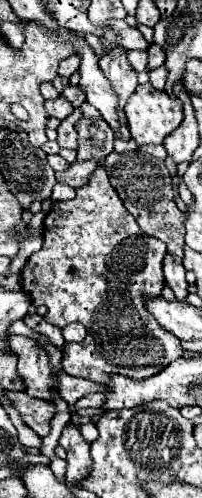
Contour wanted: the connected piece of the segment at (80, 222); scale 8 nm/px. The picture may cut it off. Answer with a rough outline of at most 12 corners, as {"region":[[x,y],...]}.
{"region":[[104,168],[52,204],[22,270],[46,322],[88,330],[66,374],[148,378],[184,354],[146,298],[166,244]]}

